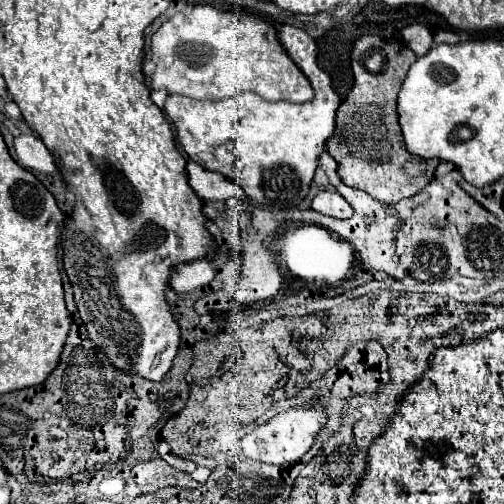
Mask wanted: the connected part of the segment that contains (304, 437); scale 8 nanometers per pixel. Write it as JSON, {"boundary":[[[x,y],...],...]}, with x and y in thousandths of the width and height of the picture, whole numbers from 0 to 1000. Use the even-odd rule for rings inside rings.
{"boundary":[[[613,806],[613,810],[573,810],[569,817],[546,825],[538,837],[514,845],[482,873],[482,893],[494,909],[530,917],[530,921],[565,921],[593,913],[625,877],[629,857],[645,845],[645,817],[637,806]]]}

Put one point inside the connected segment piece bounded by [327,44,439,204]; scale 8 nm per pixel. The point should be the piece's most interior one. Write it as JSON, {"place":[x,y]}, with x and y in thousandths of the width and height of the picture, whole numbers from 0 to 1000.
{"place":[730,290]}

